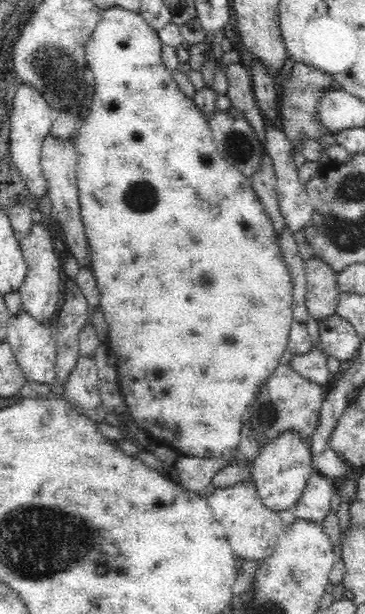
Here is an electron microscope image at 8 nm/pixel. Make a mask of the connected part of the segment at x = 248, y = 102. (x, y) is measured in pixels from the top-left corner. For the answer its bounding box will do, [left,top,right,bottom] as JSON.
[226,63,266,145]

